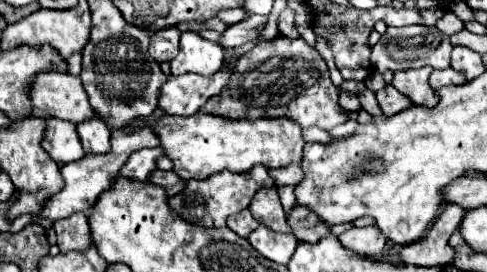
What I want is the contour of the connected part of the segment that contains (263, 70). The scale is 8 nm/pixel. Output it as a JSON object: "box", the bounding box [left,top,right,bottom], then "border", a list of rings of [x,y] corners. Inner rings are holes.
{"box":[203,37,347,131],"border":[[[275,37],[273,41],[259,43],[255,49],[239,59],[239,67],[219,97],[211,97],[203,107],[203,113],[217,115],[223,119],[259,119],[259,117],[289,117],[303,129],[321,127],[331,131],[345,123],[347,111],[339,105],[337,87],[329,79],[329,67],[319,57],[315,47],[301,43],[301,39]]]}

